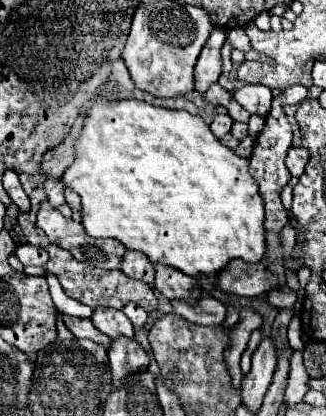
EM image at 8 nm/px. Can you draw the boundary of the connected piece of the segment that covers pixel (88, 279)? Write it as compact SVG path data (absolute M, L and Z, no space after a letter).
M42 234L38 238L36 236L26 236L26 240L32 246L40 246L40 248L44 248L48 252L50 258L48 258L46 268L48 268L50 274L54 274L60 280L64 292L70 298L74 298L74 300L78 300L82 304L88 304L92 308L110 306L110 308L118 308L120 310L120 308L124 308L126 302L134 302L134 304L142 306L146 312L152 312L156 308L156 296L152 294L148 284L142 284L140 280L134 280L134 278L122 274L120 270L100 270L100 268L92 268L92 266L86 266L86 264L80 264L78 260L74 260L74 256L70 256L70 252L48 244L48 240L42 240Z

